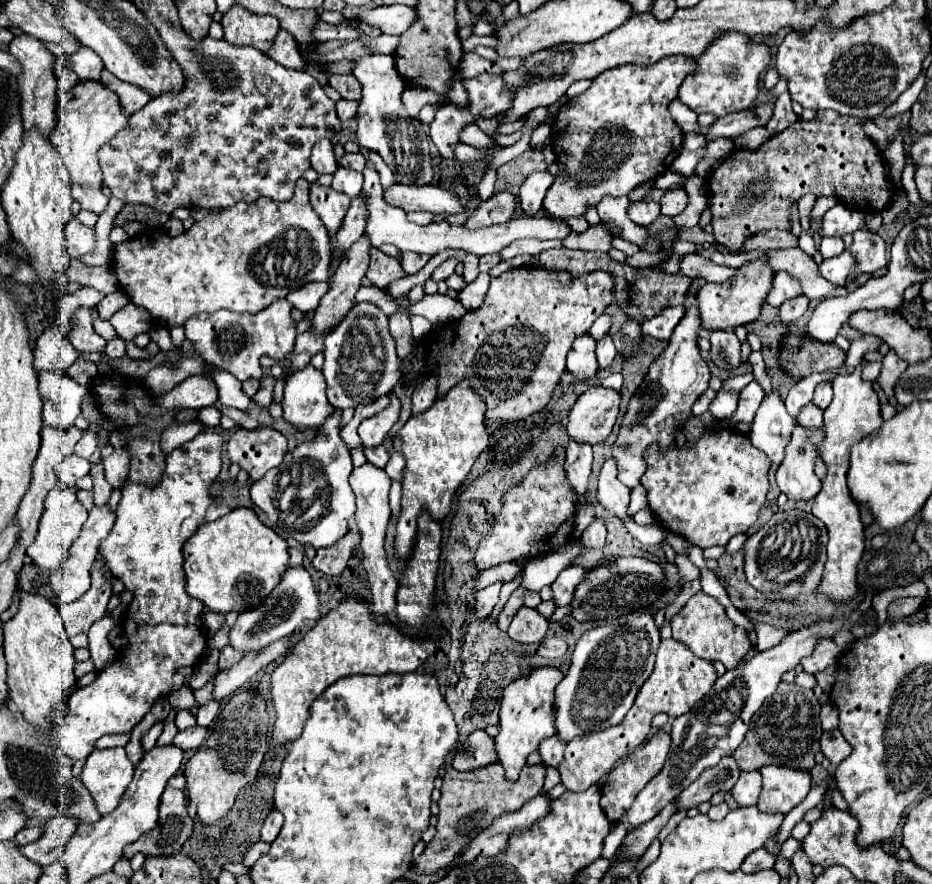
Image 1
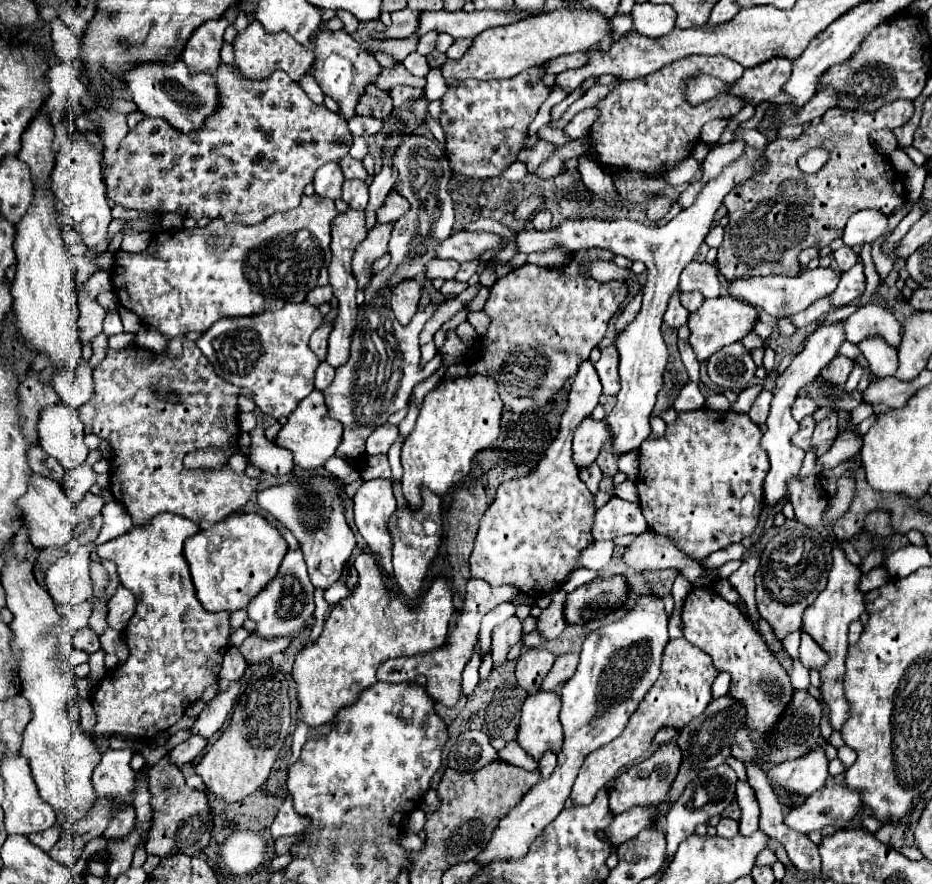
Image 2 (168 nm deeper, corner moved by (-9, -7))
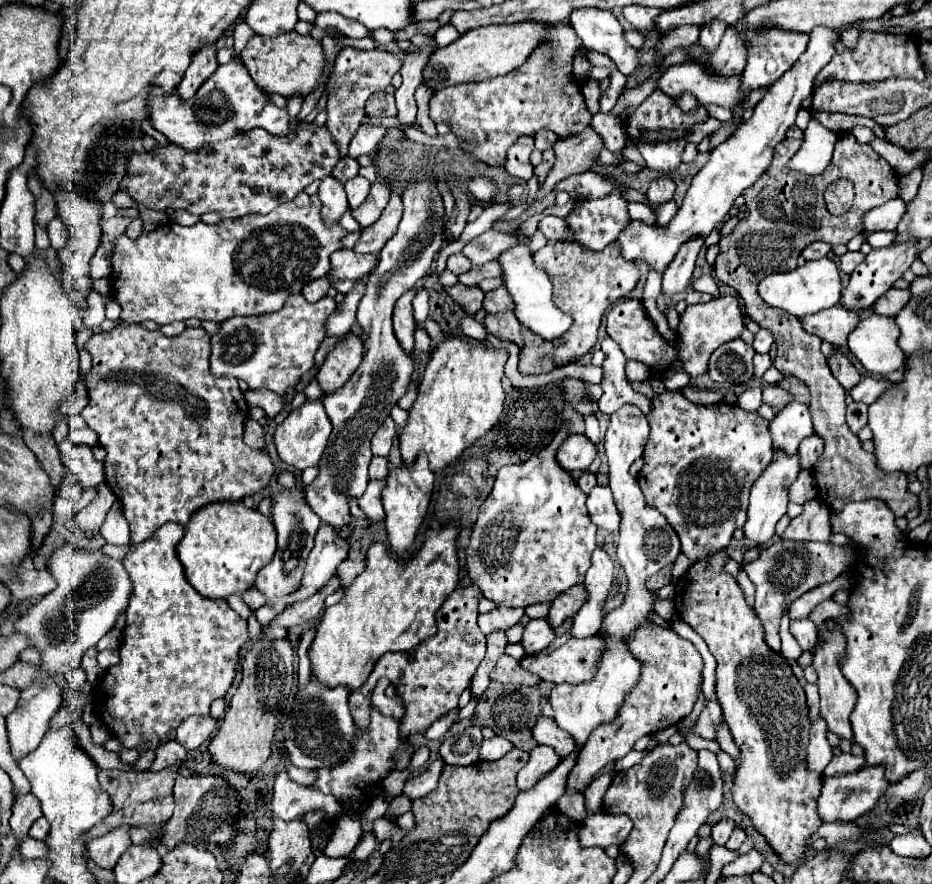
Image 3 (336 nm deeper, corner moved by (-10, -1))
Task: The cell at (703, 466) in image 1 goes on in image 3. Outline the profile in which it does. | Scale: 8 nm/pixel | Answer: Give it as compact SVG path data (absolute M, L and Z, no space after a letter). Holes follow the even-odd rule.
M664 391L658 397L652 397L648 423L650 439L642 455L644 467L636 481L646 497L646 503L656 507L668 523L672 523L680 535L682 553L694 563L712 551L724 549L730 543L734 529L744 525L750 487L774 459L772 437L768 431L770 423L758 413L748 413L738 405L696 405L678 391Z

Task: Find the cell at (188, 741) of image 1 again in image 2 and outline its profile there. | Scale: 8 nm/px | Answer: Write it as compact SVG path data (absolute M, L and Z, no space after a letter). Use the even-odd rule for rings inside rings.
M191 735L185 743L177 745L173 751L171 751L171 761L181 767L185 763L191 763L195 757L199 757L203 753L203 749L207 747L207 739L205 737L199 737L199 735Z

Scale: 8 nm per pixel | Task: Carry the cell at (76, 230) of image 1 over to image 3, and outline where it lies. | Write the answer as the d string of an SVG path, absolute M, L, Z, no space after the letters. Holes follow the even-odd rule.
M54 217L46 231L48 231L48 237L50 237L50 245L52 245L52 249L60 251L60 249L64 247L64 243L68 241L68 229L64 227L62 219L60 219L60 217Z

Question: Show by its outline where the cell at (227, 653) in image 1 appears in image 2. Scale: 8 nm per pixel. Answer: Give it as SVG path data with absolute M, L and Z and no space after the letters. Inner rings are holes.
M247 637L243 641L243 645L239 647L241 655L245 657L247 663L261 663L261 661L269 661L269 657L277 651L287 649L287 645L291 643L291 637L285 639L275 639L275 641L263 641L259 637Z

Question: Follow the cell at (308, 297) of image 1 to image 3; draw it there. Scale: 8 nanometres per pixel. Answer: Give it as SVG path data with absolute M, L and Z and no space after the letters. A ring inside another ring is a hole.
M320 277L320 279L314 279L312 283L308 283L304 289L302 289L302 295L306 297L306 301L314 303L318 299L322 299L330 289L330 283L326 277Z

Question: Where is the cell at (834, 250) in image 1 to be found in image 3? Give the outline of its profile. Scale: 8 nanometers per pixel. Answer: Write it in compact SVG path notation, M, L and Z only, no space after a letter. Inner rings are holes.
M848 251L844 257L840 257L840 269L850 275L850 273L856 269L856 265L860 265L862 261L864 261L864 253L860 253L860 251L850 253L850 251Z

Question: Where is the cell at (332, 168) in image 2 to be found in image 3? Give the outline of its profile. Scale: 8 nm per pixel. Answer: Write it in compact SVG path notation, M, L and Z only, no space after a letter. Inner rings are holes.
M332 175L324 177L320 181L318 197L322 201L322 219L328 227L340 223L342 215L348 211L348 201L344 195L344 187L332 179Z

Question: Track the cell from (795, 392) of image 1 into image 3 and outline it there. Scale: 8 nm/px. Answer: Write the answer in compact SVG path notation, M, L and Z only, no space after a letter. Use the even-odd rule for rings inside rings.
M766 385L766 387L762 389L762 401L764 401L766 405L770 405L770 407L782 409L782 407L786 407L786 405L792 401L792 397L790 397L790 393L784 391L782 387Z

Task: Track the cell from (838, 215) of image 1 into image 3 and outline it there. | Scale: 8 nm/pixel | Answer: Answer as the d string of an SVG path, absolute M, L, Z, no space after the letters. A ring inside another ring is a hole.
M900 197L868 211L868 215L864 217L864 235L870 235L874 231L894 231L904 213L906 203Z

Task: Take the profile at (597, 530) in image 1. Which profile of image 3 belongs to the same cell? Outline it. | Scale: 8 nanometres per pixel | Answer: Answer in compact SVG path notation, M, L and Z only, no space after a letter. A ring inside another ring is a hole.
M596 485L590 493L588 493L588 501L586 501L590 519L596 527L606 529L610 533L616 533L620 527L620 513L616 511L616 503L612 503L612 491L608 491L608 487L600 487Z

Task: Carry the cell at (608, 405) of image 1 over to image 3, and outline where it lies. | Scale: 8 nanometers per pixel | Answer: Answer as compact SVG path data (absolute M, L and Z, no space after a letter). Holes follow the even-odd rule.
M572 435L572 437L568 437L560 445L560 449L556 451L556 461L566 471L586 469L594 461L594 457L596 457L596 447L584 435Z

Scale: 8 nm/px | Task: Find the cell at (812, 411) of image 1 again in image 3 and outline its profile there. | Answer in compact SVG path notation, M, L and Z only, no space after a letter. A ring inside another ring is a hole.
M796 401L788 403L770 423L770 433L776 451L782 451L786 455L796 453L800 441L814 433L808 405Z

